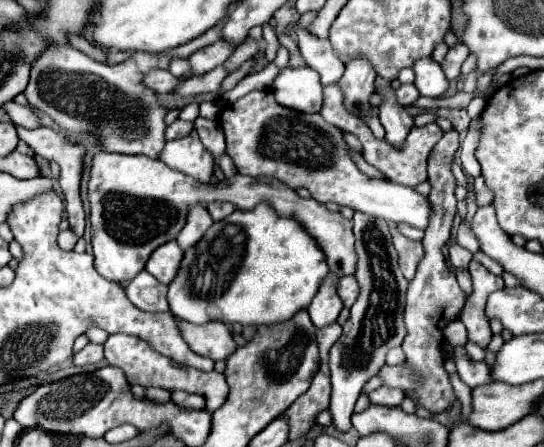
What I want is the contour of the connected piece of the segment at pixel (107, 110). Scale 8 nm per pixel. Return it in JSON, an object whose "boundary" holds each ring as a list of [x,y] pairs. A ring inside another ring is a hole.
{"boundary":[[[54,45],[34,63],[24,95],[32,107],[48,113],[62,131],[90,131],[98,135],[106,151],[156,159],[166,143],[166,109],[158,105],[156,93],[142,85],[142,77],[154,67],[166,69],[168,63],[170,57],[134,53],[124,63],[104,65],[74,47]]]}

